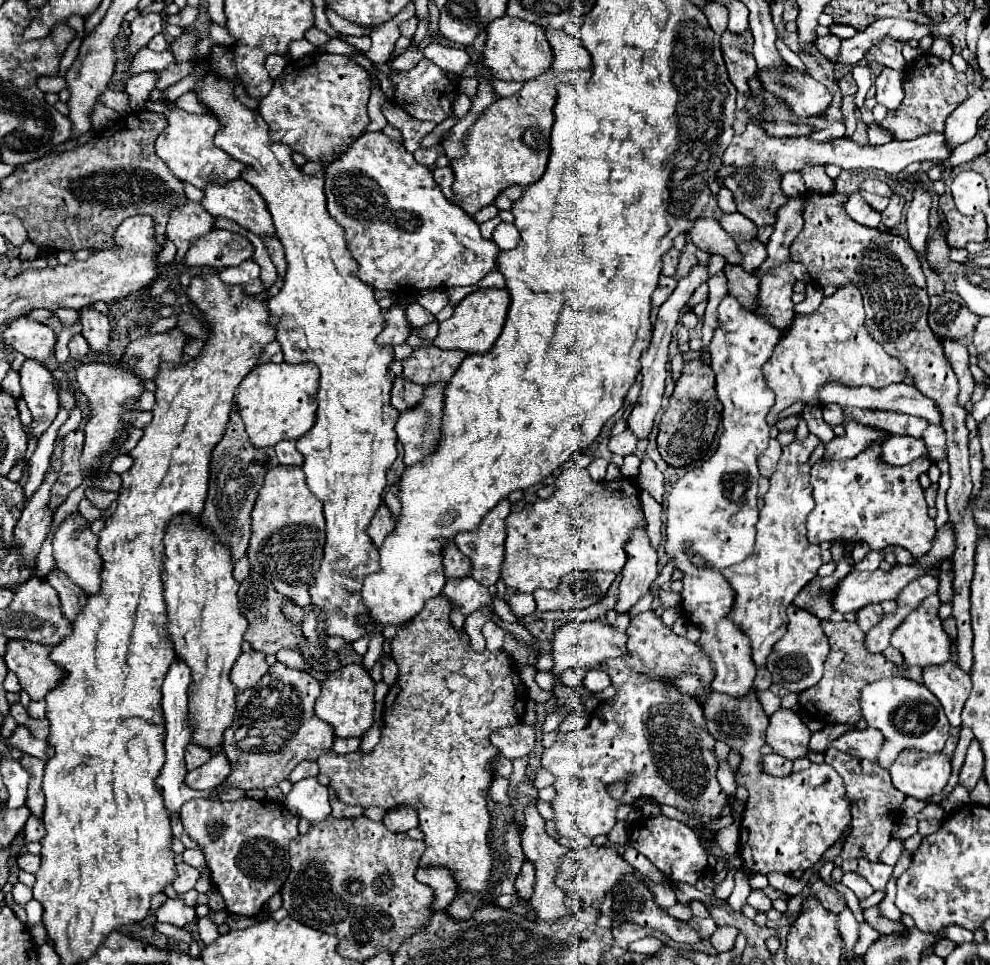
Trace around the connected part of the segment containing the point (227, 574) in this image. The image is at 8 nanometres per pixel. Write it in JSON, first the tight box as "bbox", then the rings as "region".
{"bbox":[164,515,248,751],"region":[[[178,515],[172,519],[166,537],[166,561],[164,561],[164,599],[166,599],[166,633],[172,643],[172,649],[178,659],[182,659],[190,671],[192,671],[192,683],[188,687],[188,711],[190,711],[190,725],[192,725],[192,743],[198,747],[204,747],[208,751],[214,751],[222,747],[224,731],[234,721],[234,699],[238,689],[230,681],[230,671],[242,653],[240,643],[242,635],[248,627],[248,621],[244,621],[244,615],[240,615],[240,603],[236,597],[238,583],[232,575],[232,559],[228,547],[216,541],[212,531],[204,529],[200,521],[192,519],[190,515]]]}

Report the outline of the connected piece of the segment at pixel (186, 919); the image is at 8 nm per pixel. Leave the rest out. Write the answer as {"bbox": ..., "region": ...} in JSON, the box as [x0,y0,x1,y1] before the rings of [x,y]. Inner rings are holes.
{"bbox":[156,899,194,927],"region":[[[166,899],[158,909],[156,909],[156,919],[172,923],[176,927],[186,927],[194,919],[192,907],[184,905],[182,899]]]}

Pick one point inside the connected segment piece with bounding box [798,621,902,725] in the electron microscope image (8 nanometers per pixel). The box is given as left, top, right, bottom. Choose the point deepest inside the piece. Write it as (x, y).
(848, 668)

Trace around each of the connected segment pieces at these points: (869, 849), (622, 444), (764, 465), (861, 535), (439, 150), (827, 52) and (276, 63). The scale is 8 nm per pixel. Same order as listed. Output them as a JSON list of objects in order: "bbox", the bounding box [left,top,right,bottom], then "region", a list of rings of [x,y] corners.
[{"bbox":[824,749,906,861],"region":[[[828,749],[824,753],[824,761],[832,765],[840,777],[844,779],[846,795],[852,803],[852,833],[842,849],[842,859],[856,859],[856,857],[866,857],[872,861],[878,861],[878,853],[890,843],[890,831],[894,827],[894,819],[900,817],[900,807],[906,795],[900,795],[896,787],[892,787],[890,775],[886,769],[876,767],[876,763],[868,759],[856,759],[848,753],[842,751],[832,751]]]},{"bbox":[608,431,638,455],"region":[[[624,431],[624,433],[618,433],[618,435],[612,435],[610,437],[610,443],[608,443],[608,449],[616,455],[630,455],[636,451],[636,443],[638,439],[632,435],[632,431]]]},{"bbox":[758,439,782,477],"region":[[[772,439],[770,445],[768,445],[768,449],[758,457],[758,469],[760,469],[762,477],[770,477],[774,473],[776,463],[780,459],[780,451],[782,451],[780,443],[776,439]]]},{"bbox":[808,445,936,559],"region":[[[880,445],[862,451],[854,459],[838,463],[818,461],[810,469],[816,507],[808,515],[808,541],[822,543],[832,539],[846,539],[854,543],[868,543],[870,549],[886,549],[888,545],[908,549],[916,559],[932,549],[936,535],[934,519],[928,517],[928,505],[918,477],[930,468],[928,458],[918,458],[899,467],[880,463]]]},{"bbox":[414,143,444,165],"region":[[[438,143],[438,145],[430,147],[430,149],[418,149],[418,151],[414,153],[414,159],[416,159],[420,165],[434,165],[436,159],[438,159],[442,153],[444,153],[444,147]]]},{"bbox":[816,35,840,59],"region":[[[836,35],[818,37],[818,39],[816,39],[816,49],[818,49],[824,57],[834,59],[834,57],[838,55],[838,49],[840,49],[840,39],[838,39]]]},{"bbox":[264,55,286,79],"region":[[[268,55],[266,61],[264,61],[264,67],[268,69],[268,73],[270,73],[272,79],[276,79],[280,75],[280,71],[284,69],[284,65],[286,65],[286,59],[280,57],[280,55]]]}]

